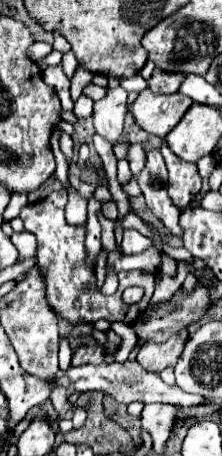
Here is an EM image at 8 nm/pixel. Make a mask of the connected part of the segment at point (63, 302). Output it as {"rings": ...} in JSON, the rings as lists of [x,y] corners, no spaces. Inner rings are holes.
{"rings":[[[60,189],[50,193],[44,201],[36,205],[26,205],[20,213],[20,219],[24,221],[26,231],[36,235],[38,241],[38,265],[44,269],[46,275],[46,297],[52,309],[58,313],[58,317],[66,319],[70,325],[80,325],[88,323],[94,325],[98,319],[106,319],[110,323],[122,321],[126,325],[132,325],[138,321],[140,313],[150,303],[150,297],[154,293],[154,275],[142,273],[142,271],[120,271],[118,273],[118,288],[114,295],[102,295],[98,285],[96,285],[96,273],[94,265],[86,263],[86,227],[74,227],[66,223],[64,217],[64,207],[68,203],[68,191]],[[126,287],[142,287],[146,295],[142,297],[140,303],[136,305],[126,305],[122,301],[122,291]]]}

